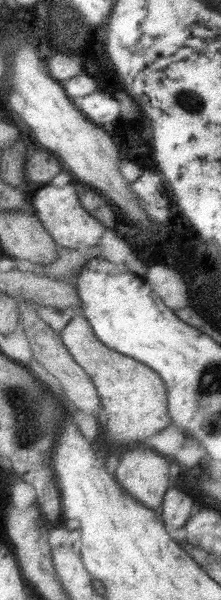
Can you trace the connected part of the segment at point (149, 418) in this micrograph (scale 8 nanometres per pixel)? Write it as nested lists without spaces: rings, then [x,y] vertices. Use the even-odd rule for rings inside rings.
[[[84,314],[68,320],[68,324],[58,336],[66,352],[90,376],[90,382],[96,388],[100,404],[106,412],[106,426],[100,428],[100,444],[104,448],[118,448],[122,452],[140,444],[146,446],[146,438],[158,434],[172,424],[172,418],[168,414],[168,394],[160,376],[146,364],[124,354],[116,354],[104,344],[100,344],[92,328],[88,326]]]

